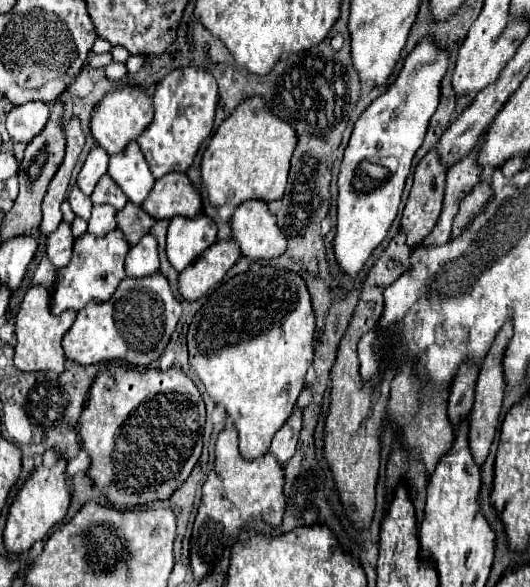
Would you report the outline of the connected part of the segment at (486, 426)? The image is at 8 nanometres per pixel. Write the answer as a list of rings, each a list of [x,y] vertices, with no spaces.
[[[506,323],[500,331],[498,331],[498,337],[492,345],[492,349],[488,351],[486,355],[486,361],[482,365],[482,371],[478,375],[478,381],[476,381],[476,397],[474,397],[474,407],[470,411],[470,433],[468,433],[468,439],[470,439],[470,451],[474,455],[474,461],[478,465],[484,465],[486,457],[488,457],[488,451],[490,451],[490,445],[492,445],[492,439],[494,439],[494,433],[496,433],[496,423],[498,423],[498,413],[500,413],[500,405],[502,405],[502,397],[504,397],[504,375],[502,375],[502,353],[504,353],[504,347],[506,343],[510,341],[512,337],[512,327],[510,323]]]

